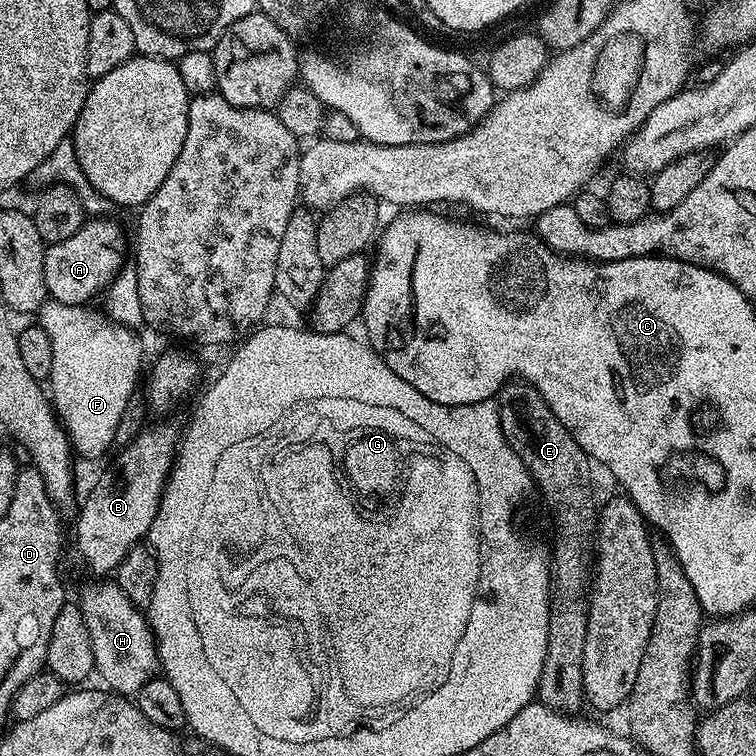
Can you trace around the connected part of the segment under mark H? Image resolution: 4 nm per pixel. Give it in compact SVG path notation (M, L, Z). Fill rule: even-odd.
M96 582L78 600L82 618L86 618L86 630L90 634L90 646L96 663L95 671L105 680L113 693L135 694L142 685L158 672L156 637L145 613L136 608L122 594L114 582ZM108 583L108 584L104 584Z

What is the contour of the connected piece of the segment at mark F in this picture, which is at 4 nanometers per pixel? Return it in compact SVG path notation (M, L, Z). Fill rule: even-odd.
M49 299L38 313L38 323L41 328L46 330L46 334L50 334L50 346L54 346L54 370L50 370L50 400L54 405L54 411L62 423L64 430L68 435L68 439L74 449L77 457L85 456L88 460L96 460L99 456L104 456L110 452L112 443L115 438L115 431L118 428L118 422L122 422L122 414L126 409L127 403L130 402L131 396L137 391L136 375L140 372L140 344L136 341L136 332L131 327L125 327L120 323L115 323L107 315L98 313L92 309L92 306L82 304L67 304L66 302L58 302Z

